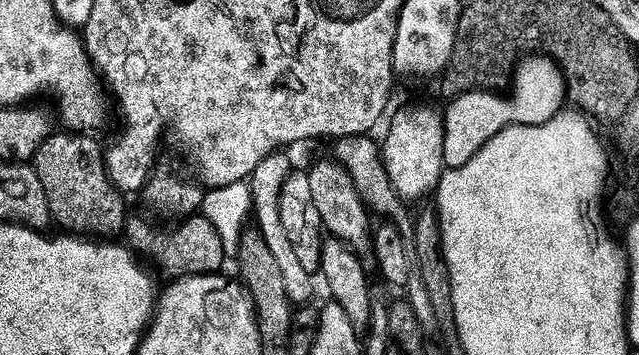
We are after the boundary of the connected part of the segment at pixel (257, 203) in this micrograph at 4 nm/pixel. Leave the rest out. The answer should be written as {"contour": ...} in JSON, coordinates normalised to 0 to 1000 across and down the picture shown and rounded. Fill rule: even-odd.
{"contour":[[[432,425],[419,437],[401,470],[401,482],[393,496],[390,518],[396,546],[396,600],[405,634],[402,637],[404,654],[413,673],[421,710],[429,721],[435,755],[440,761],[446,814],[449,814],[449,831],[455,854],[460,862],[469,865],[469,859],[484,851],[490,837],[490,780],[488,772],[480,769],[471,749],[440,617],[438,555],[448,510],[462,476],[449,434],[452,431],[446,425]]]}

